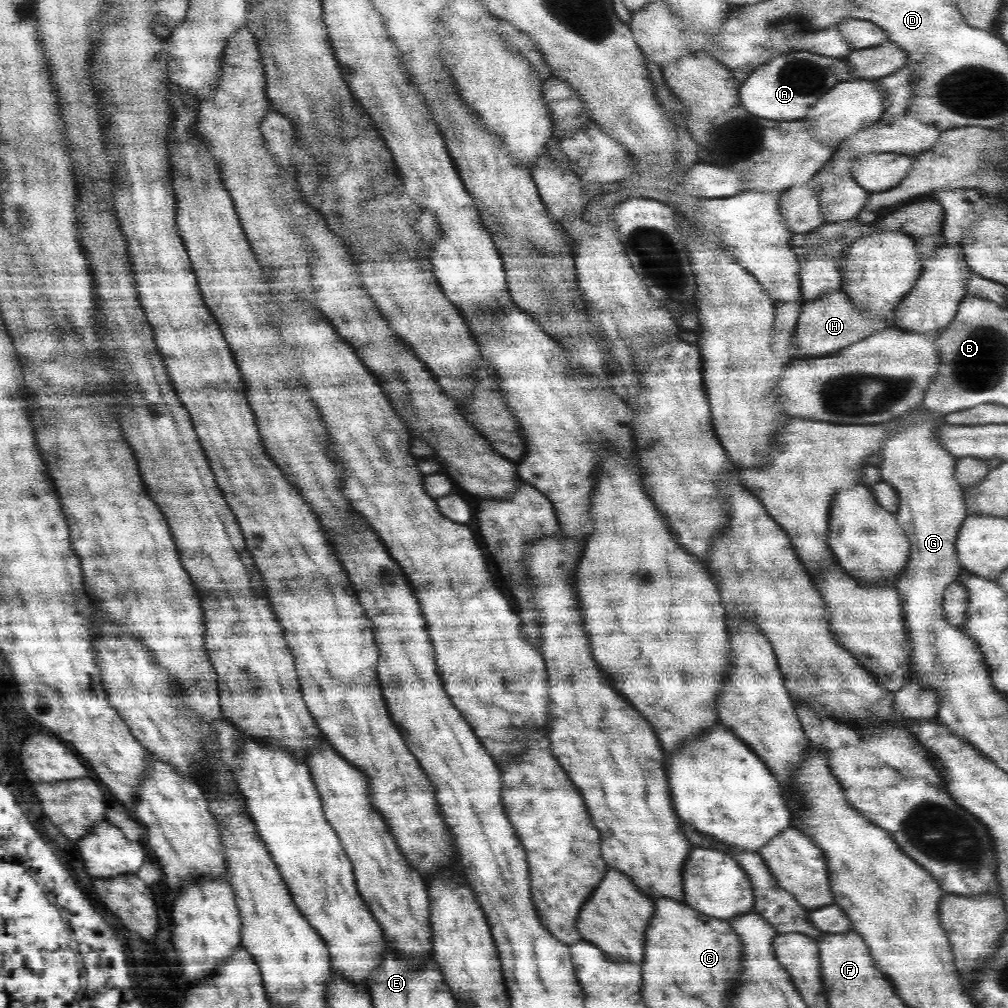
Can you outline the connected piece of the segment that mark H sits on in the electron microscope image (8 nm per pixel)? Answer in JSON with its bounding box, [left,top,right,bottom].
[791,290,893,359]

